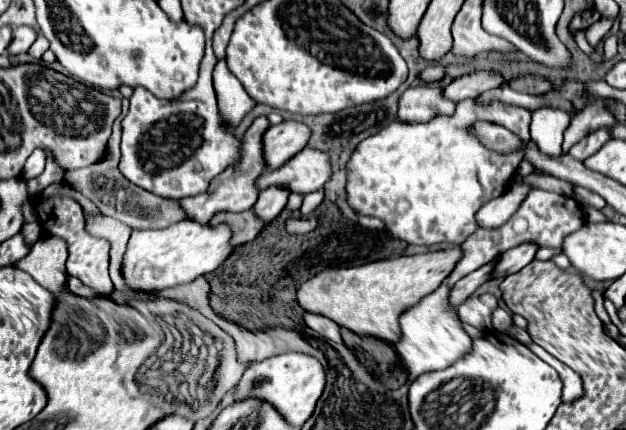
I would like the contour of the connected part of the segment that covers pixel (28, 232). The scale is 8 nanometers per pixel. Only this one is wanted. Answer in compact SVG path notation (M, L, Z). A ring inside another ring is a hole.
M35 220L35 222L29 222L29 224L23 226L23 238L27 240L29 246L33 246L33 244L41 238L41 226L39 226L37 220Z

